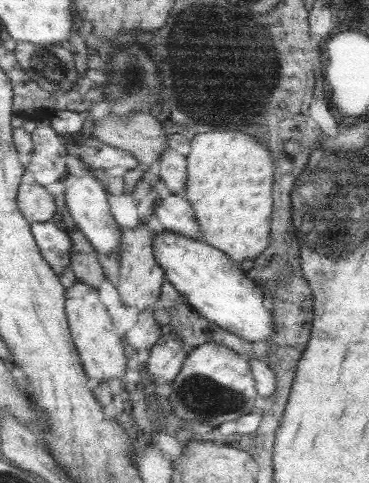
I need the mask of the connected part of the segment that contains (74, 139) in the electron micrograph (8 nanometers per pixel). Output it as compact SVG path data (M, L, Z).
M77 132L63 137L66 154L77 157L91 171L106 171L113 166L131 170L139 163L134 156L131 156L131 153L107 146L88 134L81 135Z

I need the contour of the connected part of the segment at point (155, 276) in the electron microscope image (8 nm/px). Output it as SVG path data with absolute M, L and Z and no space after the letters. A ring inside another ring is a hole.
M137 222L135 228L128 228L120 232L120 244L118 246L118 270L117 270L117 295L119 302L125 307L143 311L154 311L158 307L158 298L161 292L160 286L164 281L164 272L155 262L152 249L152 240L155 231Z

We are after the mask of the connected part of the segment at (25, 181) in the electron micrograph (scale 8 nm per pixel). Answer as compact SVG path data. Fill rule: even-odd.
M24 171L18 182L16 205L29 224L49 221L56 207L51 193L39 186L27 171Z

